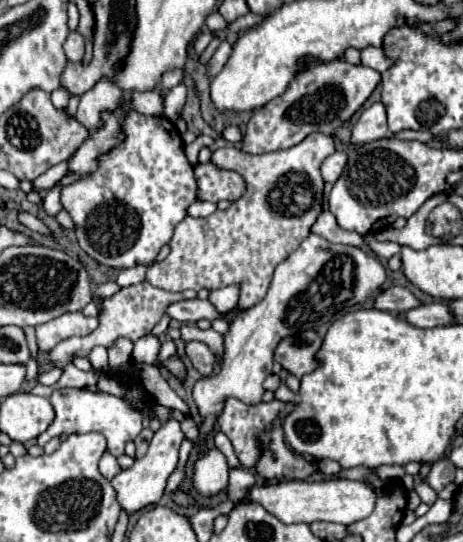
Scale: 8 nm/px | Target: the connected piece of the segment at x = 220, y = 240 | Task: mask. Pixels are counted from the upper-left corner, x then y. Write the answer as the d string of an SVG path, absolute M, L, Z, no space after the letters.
M312 134L304 138L300 144L280 150L280 152L268 152L260 156L244 154L234 146L218 148L212 152L212 162L222 170L234 170L238 172L246 182L246 192L242 198L234 200L228 210L216 210L214 214L206 218L184 218L170 240L170 254L162 262L154 262L146 270L146 280L152 286L164 288L168 292L184 292L184 290L216 290L224 286L240 286L240 300L238 308L248 310L254 304L258 304L270 286L272 272L276 264L280 264L292 250L298 248L298 244L310 234L312 224L318 220L322 212L322 190L324 180L320 176L320 164L336 152L336 144L332 136L324 134Z

